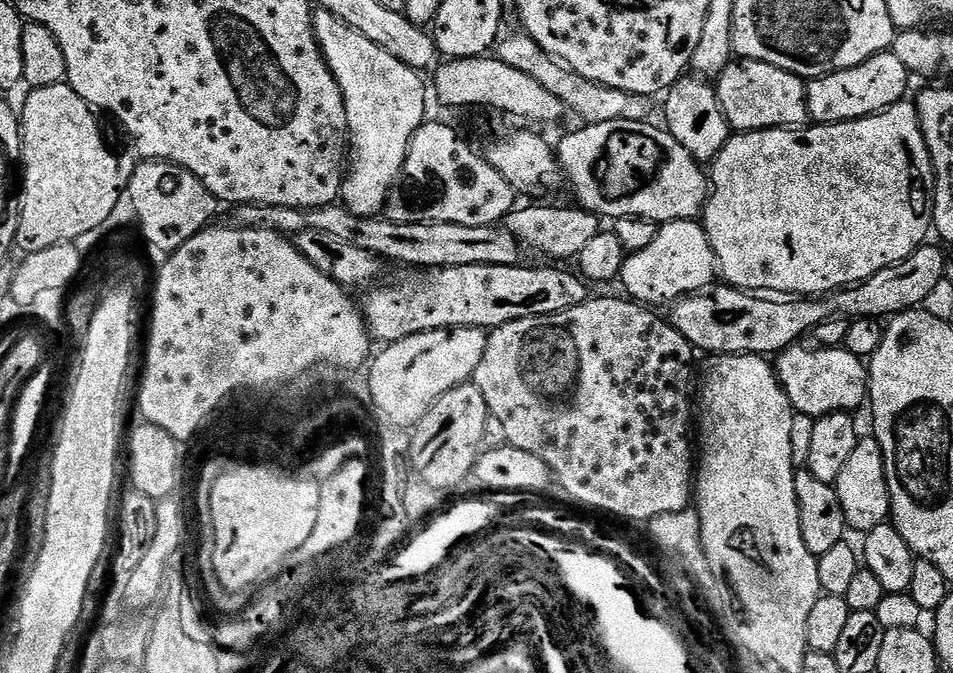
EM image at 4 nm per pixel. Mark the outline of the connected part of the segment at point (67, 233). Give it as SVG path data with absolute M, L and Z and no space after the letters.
M67 82L34 88L27 94L24 109L18 112L24 193L21 191L18 196L20 217L15 242L15 247L21 248L24 254L46 250L60 243L73 243L87 231L103 229L110 221L119 196L125 192L129 178L119 158L104 145L104 136L100 133L97 113L92 105L86 103Z

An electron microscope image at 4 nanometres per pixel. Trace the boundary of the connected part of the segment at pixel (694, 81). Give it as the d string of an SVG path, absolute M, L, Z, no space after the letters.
M685 74L675 86L669 88L664 100L663 127L695 160L711 162L726 146L730 135L730 125L724 116L715 87L707 79Z

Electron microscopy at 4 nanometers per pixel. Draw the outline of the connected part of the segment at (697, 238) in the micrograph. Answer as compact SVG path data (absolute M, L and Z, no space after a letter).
M679 220L660 225L654 242L650 242L646 250L631 253L625 259L618 280L624 283L625 290L629 292L625 293L633 301L645 306L657 306L711 289L712 279L717 279L717 276L716 255L704 232L703 223Z

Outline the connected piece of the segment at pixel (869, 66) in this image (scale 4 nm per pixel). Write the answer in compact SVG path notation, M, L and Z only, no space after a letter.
M895 51L879 52L878 55L871 56L866 62L853 68L809 79L806 84L809 117L818 124L841 124L847 120L861 120L867 116L884 112L909 95L908 79L910 79L909 70L906 66L902 66L902 58L898 58Z

